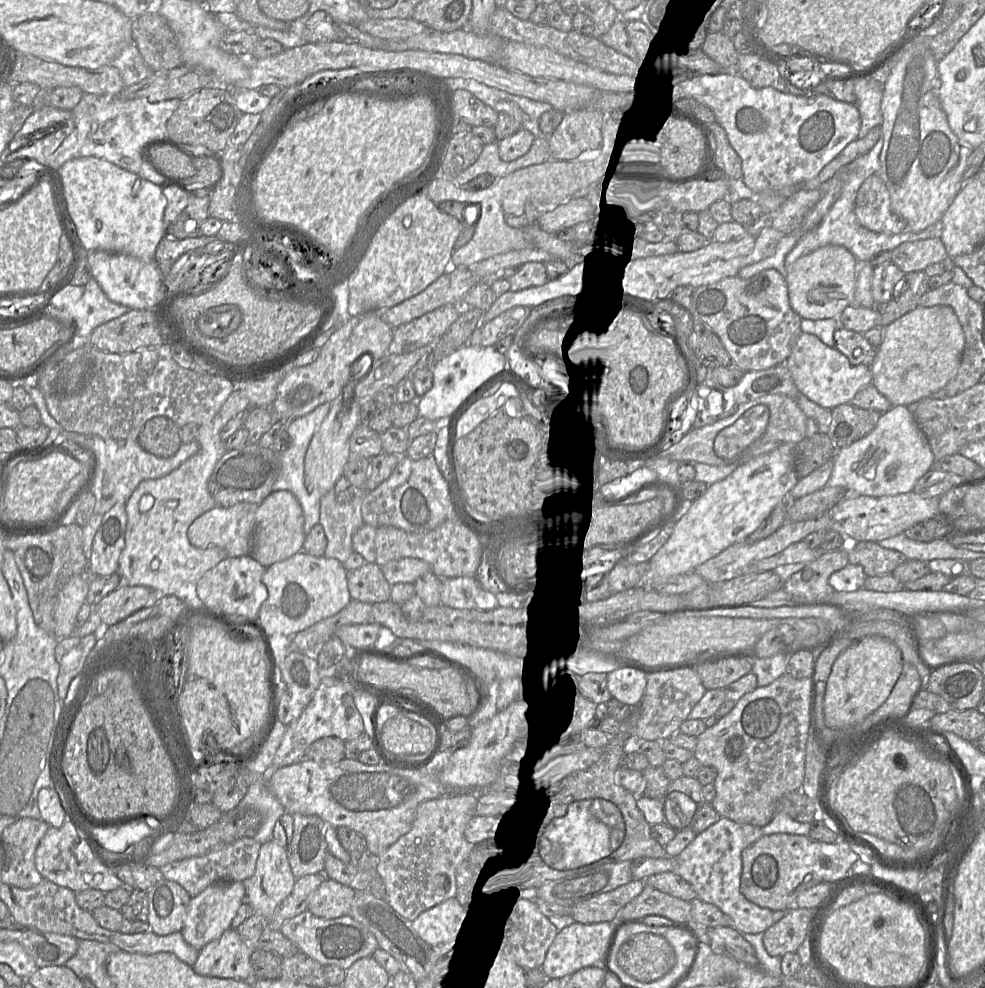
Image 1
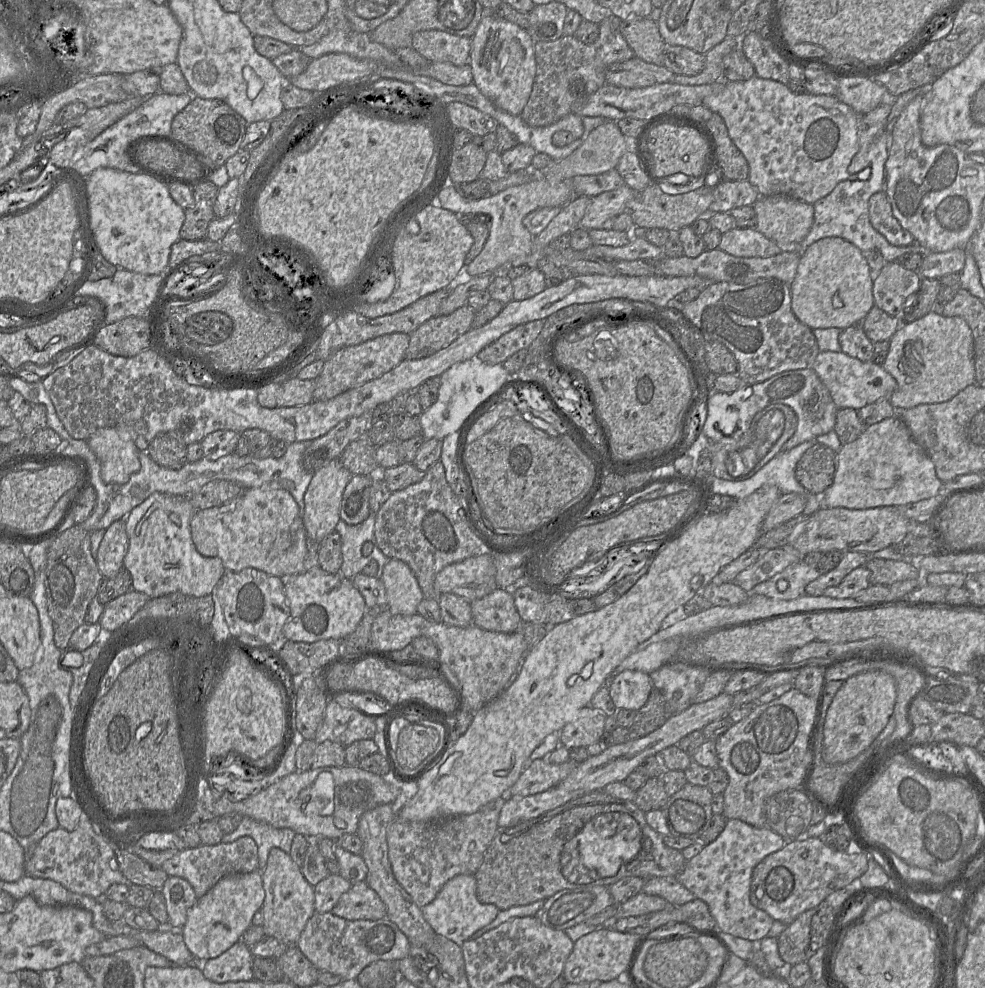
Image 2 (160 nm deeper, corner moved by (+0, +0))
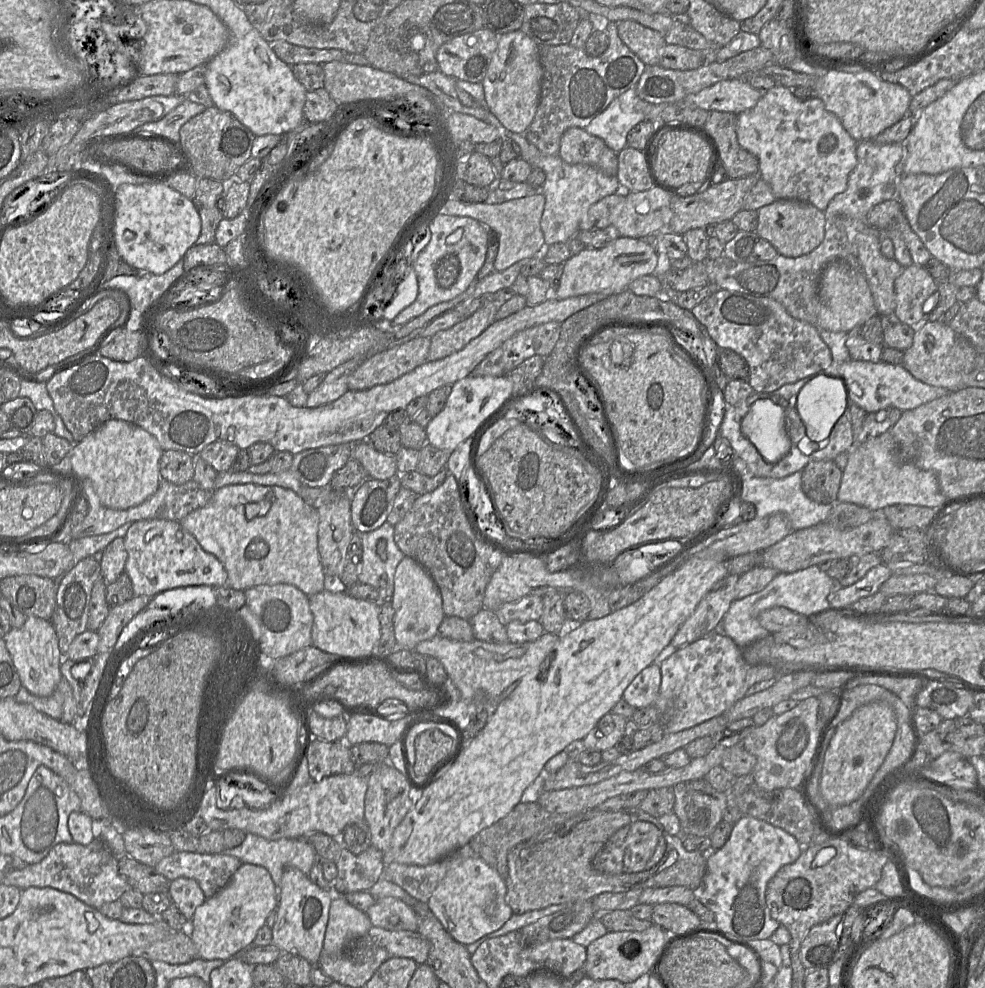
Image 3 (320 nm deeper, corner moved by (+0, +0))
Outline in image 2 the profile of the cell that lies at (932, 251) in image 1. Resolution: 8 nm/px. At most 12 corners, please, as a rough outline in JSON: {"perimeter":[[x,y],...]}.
{"perimeter":[[965,250],[930,252],[918,269],[922,278],[961,273]]}

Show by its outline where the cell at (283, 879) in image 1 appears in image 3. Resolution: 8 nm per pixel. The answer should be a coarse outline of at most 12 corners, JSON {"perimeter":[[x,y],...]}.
{"perimeter":[[294,867],[278,889],[272,943],[313,966],[334,893]]}

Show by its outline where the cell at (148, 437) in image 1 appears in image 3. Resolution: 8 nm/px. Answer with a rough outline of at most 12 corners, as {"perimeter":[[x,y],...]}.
{"perimeter":[[166,450],[160,475],[175,485],[194,477],[194,458]]}

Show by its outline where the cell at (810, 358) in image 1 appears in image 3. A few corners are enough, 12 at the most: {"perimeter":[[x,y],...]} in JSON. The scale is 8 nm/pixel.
{"perimeter":[[898,364],[837,365],[867,413],[911,410],[950,393]]}

